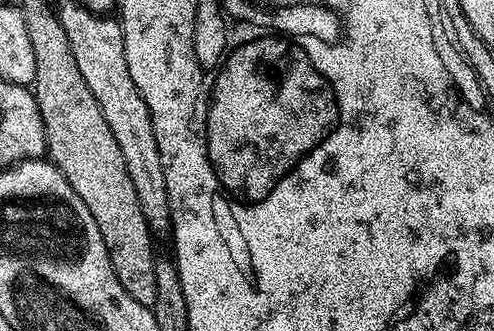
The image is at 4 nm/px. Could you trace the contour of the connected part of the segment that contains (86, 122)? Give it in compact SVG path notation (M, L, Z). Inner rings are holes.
M75 56L69 58L69 62L57 62L57 70L41 70L41 86L33 83L31 89L37 100L39 116L45 125L48 153L53 153L52 161L64 174L67 184L71 184L79 200L87 204L87 212L91 212L99 228L119 284L127 288L127 296L133 296L139 300L139 304L153 307L155 253L149 240L151 231L139 208L131 176L121 162L119 144L115 144L115 136L107 133L103 112L95 96L91 96L87 80L83 80L80 75L75 65Z

